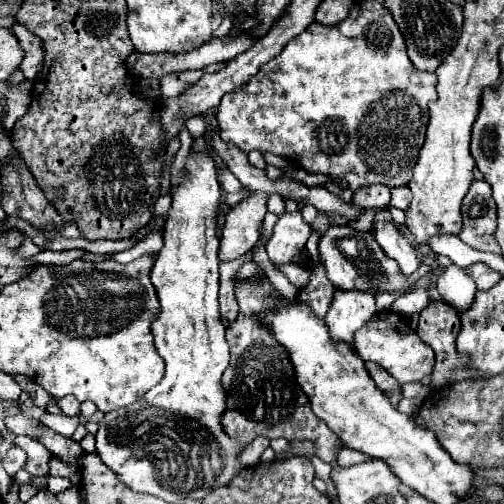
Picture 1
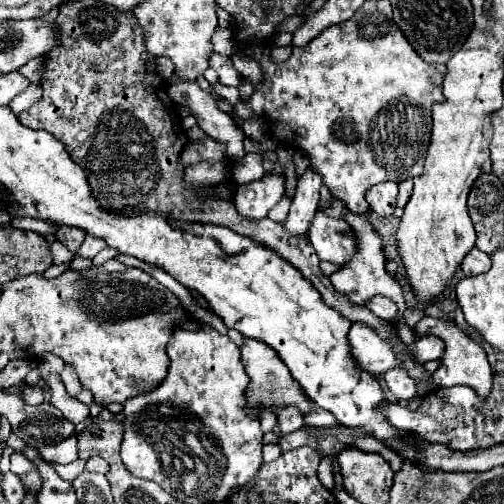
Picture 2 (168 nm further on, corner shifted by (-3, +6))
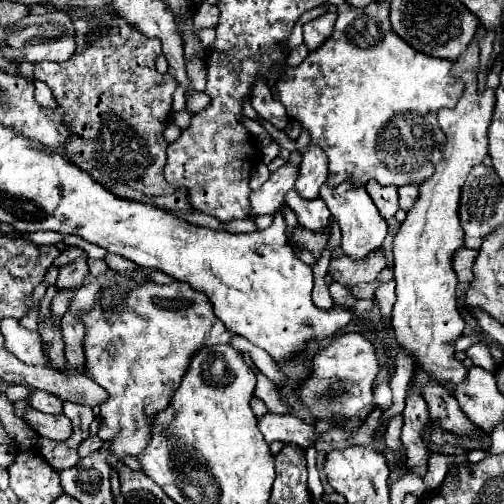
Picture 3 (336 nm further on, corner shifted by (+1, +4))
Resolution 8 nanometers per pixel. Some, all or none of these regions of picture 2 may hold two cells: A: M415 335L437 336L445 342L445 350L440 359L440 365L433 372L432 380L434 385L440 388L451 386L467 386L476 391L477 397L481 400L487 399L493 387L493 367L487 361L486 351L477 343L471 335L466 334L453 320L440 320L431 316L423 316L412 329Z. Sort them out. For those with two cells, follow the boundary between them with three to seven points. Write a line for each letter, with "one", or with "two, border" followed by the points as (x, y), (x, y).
A: one

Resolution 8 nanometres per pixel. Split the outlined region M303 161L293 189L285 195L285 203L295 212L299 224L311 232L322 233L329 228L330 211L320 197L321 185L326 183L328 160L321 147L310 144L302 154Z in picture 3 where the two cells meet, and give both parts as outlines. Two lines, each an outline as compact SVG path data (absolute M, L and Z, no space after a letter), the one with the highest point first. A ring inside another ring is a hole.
M310 144L307 152L302 154L303 161L298 167L299 173L293 189L305 200L320 197L321 185L326 183L328 160L321 147Z
M295 189L285 195L285 203L295 212L299 224L311 232L322 233L329 228L330 211L321 197L305 200Z

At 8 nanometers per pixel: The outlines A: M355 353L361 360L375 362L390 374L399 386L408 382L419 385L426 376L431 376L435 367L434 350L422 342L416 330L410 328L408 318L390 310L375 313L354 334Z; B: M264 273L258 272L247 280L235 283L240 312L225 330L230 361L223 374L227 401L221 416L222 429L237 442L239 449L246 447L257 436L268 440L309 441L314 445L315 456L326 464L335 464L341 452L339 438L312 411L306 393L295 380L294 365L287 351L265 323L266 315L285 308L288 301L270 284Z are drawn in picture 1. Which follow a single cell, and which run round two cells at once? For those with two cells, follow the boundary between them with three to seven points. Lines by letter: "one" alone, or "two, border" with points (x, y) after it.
A: one
B: one

